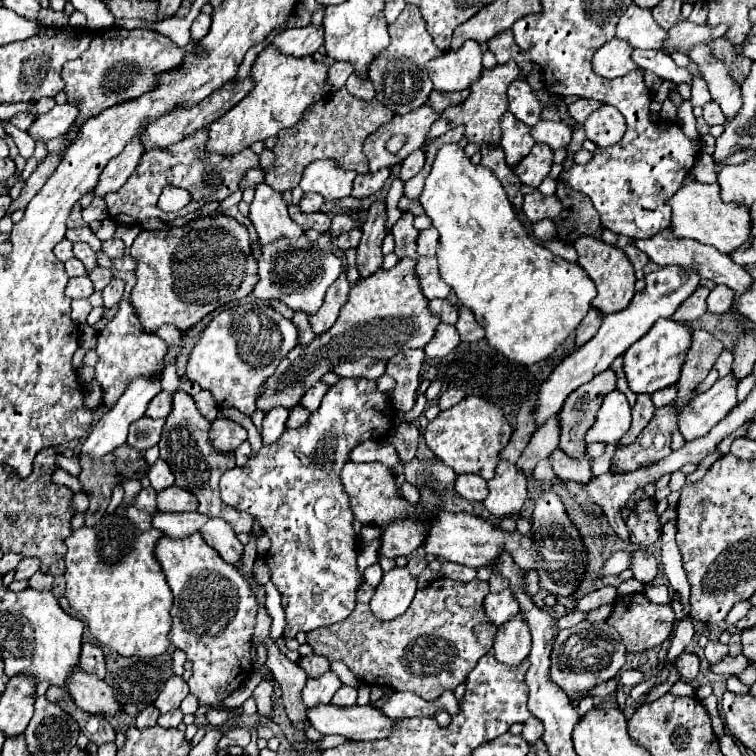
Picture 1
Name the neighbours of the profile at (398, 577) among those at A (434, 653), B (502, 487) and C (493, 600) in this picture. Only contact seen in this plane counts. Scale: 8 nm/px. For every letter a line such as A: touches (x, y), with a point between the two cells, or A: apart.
A: touches (392, 619)
B: apart
C: apart

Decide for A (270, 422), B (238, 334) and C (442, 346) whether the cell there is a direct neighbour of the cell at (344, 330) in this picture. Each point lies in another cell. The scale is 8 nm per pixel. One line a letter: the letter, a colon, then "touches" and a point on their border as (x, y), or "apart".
A: touches (277, 405)
B: touches (271, 375)
C: touches (432, 335)

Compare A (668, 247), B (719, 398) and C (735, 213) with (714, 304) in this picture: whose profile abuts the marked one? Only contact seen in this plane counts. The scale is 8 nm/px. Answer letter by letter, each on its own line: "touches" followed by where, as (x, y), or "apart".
A: touches (729, 287)
B: apart
C: apart

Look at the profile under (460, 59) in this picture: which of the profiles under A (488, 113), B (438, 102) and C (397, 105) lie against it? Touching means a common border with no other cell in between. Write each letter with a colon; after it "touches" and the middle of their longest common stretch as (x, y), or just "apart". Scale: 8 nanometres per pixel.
A: touches (477, 78)
B: touches (452, 91)
C: touches (427, 70)

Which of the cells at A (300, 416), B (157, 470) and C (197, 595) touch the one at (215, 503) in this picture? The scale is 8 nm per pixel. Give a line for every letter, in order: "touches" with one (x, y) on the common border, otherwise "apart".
A: apart
B: touches (169, 469)
C: apart

